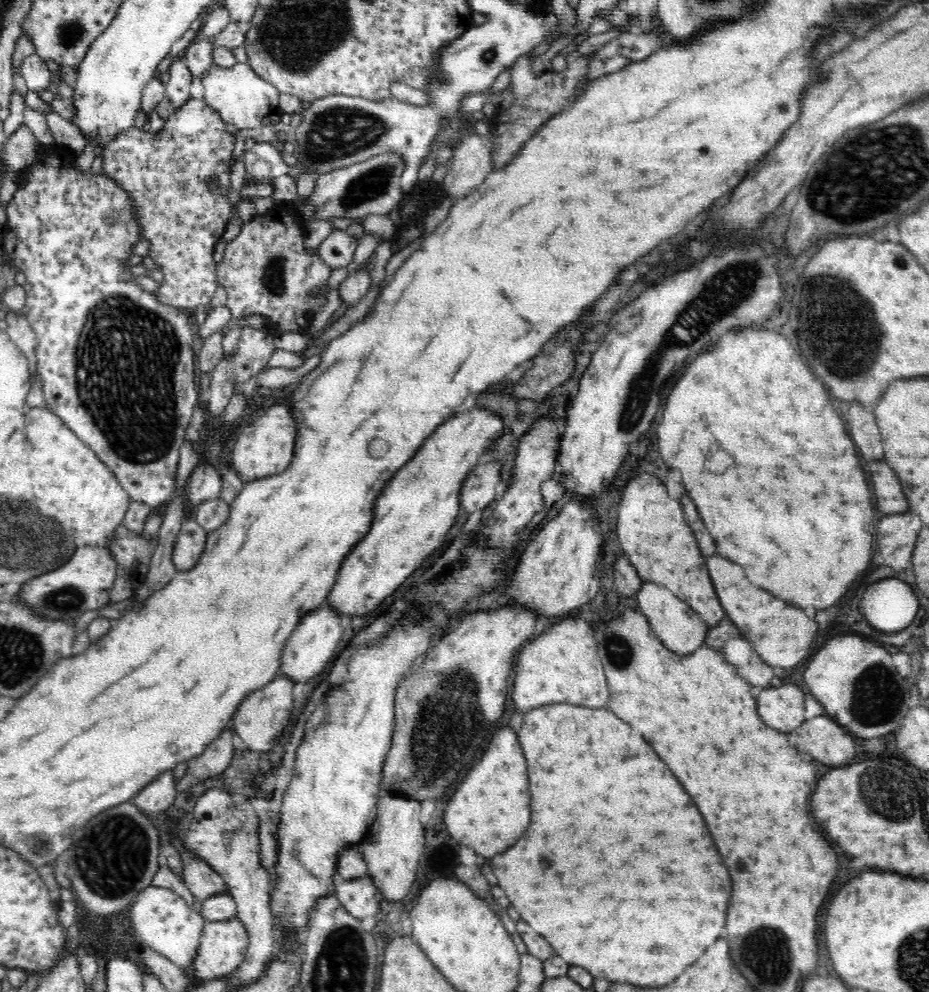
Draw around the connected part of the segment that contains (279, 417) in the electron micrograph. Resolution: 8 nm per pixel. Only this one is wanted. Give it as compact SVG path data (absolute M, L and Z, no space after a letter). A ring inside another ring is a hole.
M286 405L269 406L238 434L232 452L234 471L244 483L282 474L292 463L297 436L291 409Z

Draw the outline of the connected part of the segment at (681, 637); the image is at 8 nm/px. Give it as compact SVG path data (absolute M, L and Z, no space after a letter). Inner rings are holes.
M642 582L636 600L638 600L638 608L648 618L650 628L664 642L666 648L672 648L674 652L680 652L680 654L690 654L700 645L704 645L709 626L688 603L680 600L669 588L654 582Z

